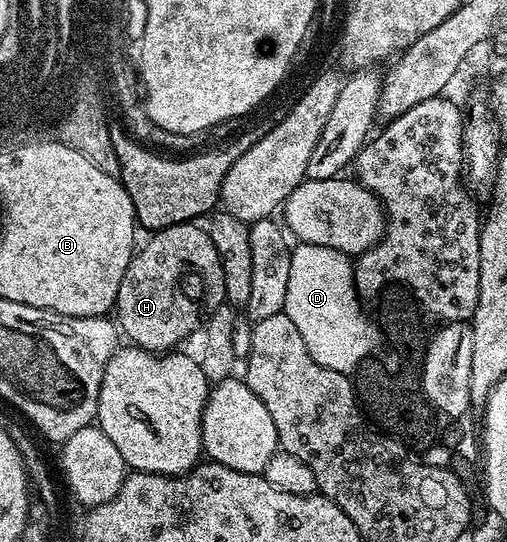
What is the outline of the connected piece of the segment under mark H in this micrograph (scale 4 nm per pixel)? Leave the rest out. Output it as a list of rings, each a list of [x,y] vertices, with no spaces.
[[[183,222],[153,231],[146,244],[133,253],[118,296],[114,316],[129,343],[155,354],[179,347],[202,321],[202,308],[197,299],[184,293],[181,282],[185,273],[204,275],[204,290],[225,290],[221,257],[207,229],[196,222]]]

